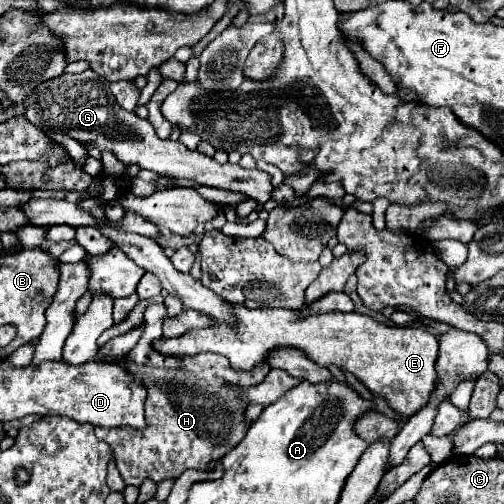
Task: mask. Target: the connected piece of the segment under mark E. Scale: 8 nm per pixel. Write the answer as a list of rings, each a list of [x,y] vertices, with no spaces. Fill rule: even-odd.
[[[232,305],[238,317],[236,327],[214,327],[202,331],[190,331],[178,339],[158,341],[154,347],[162,355],[198,355],[198,353],[220,353],[228,357],[230,365],[238,371],[248,371],[250,367],[264,361],[266,351],[282,345],[302,347],[320,365],[346,367],[354,373],[374,397],[388,401],[398,413],[412,417],[416,411],[428,405],[430,395],[436,389],[438,373],[438,339],[426,327],[396,327],[374,321],[360,313],[314,313],[310,317],[300,317],[298,311],[290,309],[246,309],[242,305]]]

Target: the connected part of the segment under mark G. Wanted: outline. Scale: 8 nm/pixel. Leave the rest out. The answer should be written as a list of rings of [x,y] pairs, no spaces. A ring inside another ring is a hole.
[[[86,69],[78,75],[62,73],[58,79],[50,79],[34,89],[34,95],[26,99],[26,115],[30,123],[34,123],[40,131],[58,131],[76,139],[78,143],[88,143],[98,147],[100,151],[112,151],[124,165],[140,165],[142,169],[172,175],[178,179],[194,179],[206,187],[218,187],[242,193],[258,203],[266,203],[272,197],[270,175],[258,169],[244,169],[240,165],[220,165],[212,157],[202,155],[198,151],[190,151],[180,141],[160,139],[150,125],[150,121],[140,119],[136,113],[122,111],[110,93],[110,83],[102,79],[102,75]],[[120,119],[122,119],[122,135],[120,135]]]

